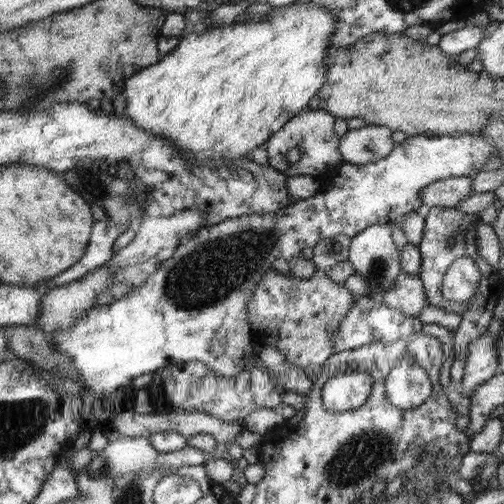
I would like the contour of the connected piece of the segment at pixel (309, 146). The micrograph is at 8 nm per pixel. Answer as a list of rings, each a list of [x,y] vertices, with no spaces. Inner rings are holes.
[[[306,107],[296,113],[276,134],[266,142],[268,162],[272,168],[283,172],[287,177],[292,175],[310,175],[322,177],[323,174],[340,166],[343,162],[339,151],[339,137],[334,131],[336,117],[325,110]],[[293,148],[300,151],[296,162],[288,160],[288,152]]]

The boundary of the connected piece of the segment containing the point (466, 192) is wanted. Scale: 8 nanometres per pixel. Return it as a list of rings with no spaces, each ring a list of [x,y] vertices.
[[[468,176],[437,180],[421,190],[419,197],[424,210],[435,206],[454,208],[465,198],[474,195],[472,179]]]

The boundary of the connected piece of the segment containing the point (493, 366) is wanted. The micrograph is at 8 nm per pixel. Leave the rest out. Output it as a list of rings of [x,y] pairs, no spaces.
[[[488,331],[480,334],[470,344],[465,360],[465,370],[461,386],[463,395],[471,395],[478,386],[484,385],[499,371],[499,353],[494,349],[495,340]]]

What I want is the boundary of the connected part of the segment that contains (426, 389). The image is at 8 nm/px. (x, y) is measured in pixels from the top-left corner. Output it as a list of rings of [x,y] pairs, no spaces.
[[[414,372],[412,382],[386,380],[386,394],[390,402],[401,409],[413,409],[424,404],[432,396],[433,387],[427,372]]]

